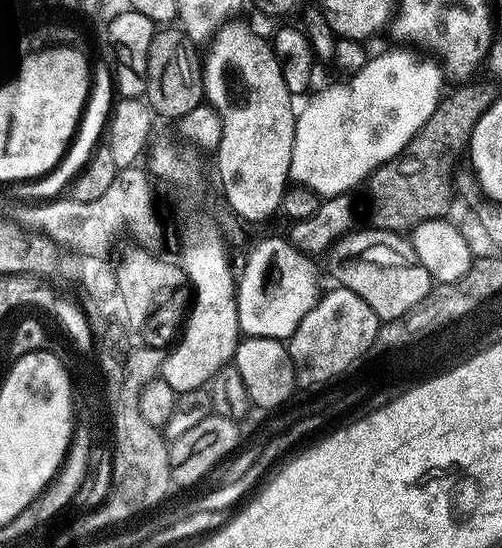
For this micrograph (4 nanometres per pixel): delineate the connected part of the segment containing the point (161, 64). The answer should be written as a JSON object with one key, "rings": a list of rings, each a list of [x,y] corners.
{"rings":[[[165,26],[160,30],[154,31],[153,41],[151,42],[151,50],[145,59],[145,96],[147,97],[149,104],[152,106],[154,113],[156,113],[158,117],[166,116],[170,122],[176,122],[181,118],[181,116],[191,113],[191,110],[195,110],[196,107],[203,104],[203,101],[205,100],[205,74],[203,71],[203,56],[200,51],[197,53],[197,48],[198,45],[194,43],[194,41],[190,40],[189,35],[182,32],[180,27]]]}

